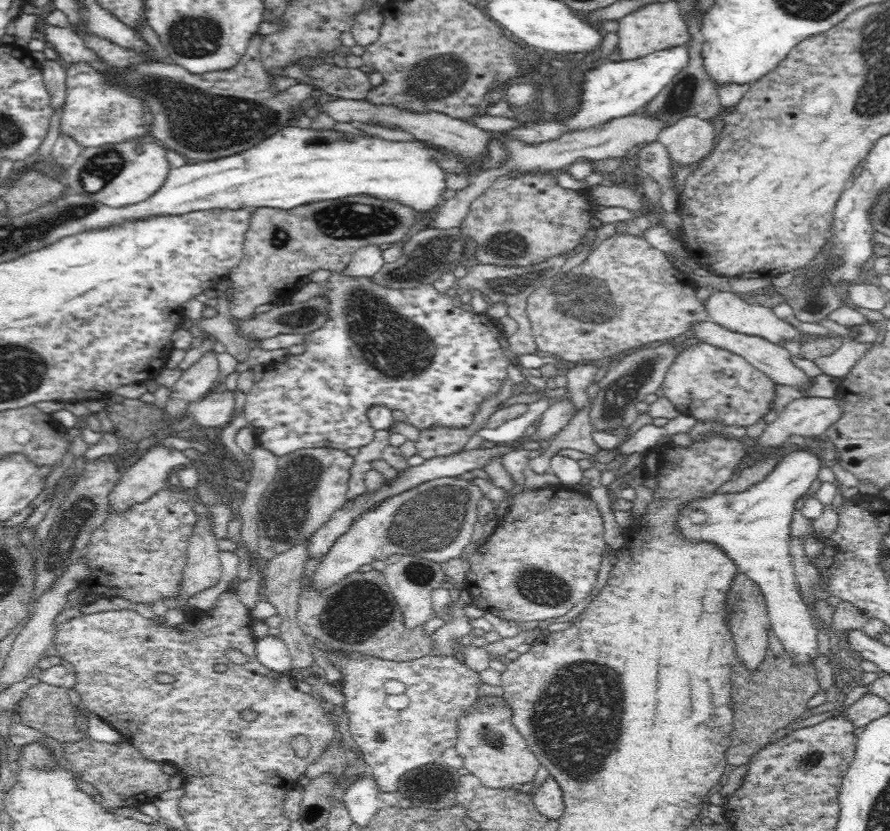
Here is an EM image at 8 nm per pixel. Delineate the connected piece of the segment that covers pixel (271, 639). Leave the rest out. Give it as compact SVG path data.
M270 634L255 640L255 657L260 664L276 673L292 668L292 657L284 641Z

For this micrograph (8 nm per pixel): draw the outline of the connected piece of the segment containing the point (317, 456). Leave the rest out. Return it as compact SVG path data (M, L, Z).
M302 448L278 457L278 471L257 502L258 553L262 560L305 542L348 501L346 494L354 458L345 450Z

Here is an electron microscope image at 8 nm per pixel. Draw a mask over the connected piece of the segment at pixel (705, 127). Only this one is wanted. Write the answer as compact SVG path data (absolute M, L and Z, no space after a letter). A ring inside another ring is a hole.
M688 116L659 132L659 142L672 162L696 164L714 148L714 128L710 121Z

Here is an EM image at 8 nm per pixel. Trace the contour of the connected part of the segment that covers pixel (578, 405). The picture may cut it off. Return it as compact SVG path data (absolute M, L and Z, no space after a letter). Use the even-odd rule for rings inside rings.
M580 363L566 371L566 394L562 399L567 400L573 406L574 412L582 410L590 402L586 388L594 382L598 370L600 366L595 363Z

